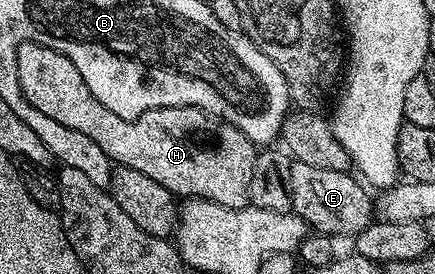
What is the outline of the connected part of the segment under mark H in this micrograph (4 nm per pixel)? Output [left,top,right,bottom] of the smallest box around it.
[17,41,257,209]

